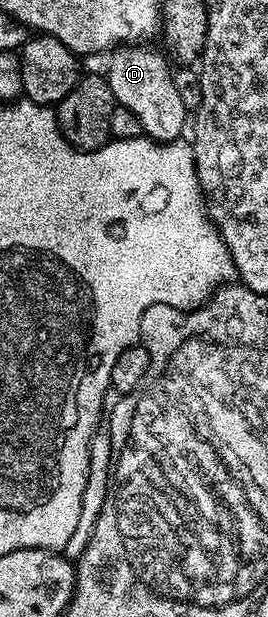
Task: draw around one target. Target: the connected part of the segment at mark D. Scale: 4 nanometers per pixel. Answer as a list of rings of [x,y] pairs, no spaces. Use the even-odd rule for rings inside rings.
[[[127,43],[113,50],[109,54],[110,70],[105,70],[104,76],[115,102],[136,115],[145,136],[159,143],[177,141],[183,136],[182,128],[188,125],[188,107],[182,98],[182,90],[174,82],[171,62],[150,47],[146,43]]]

